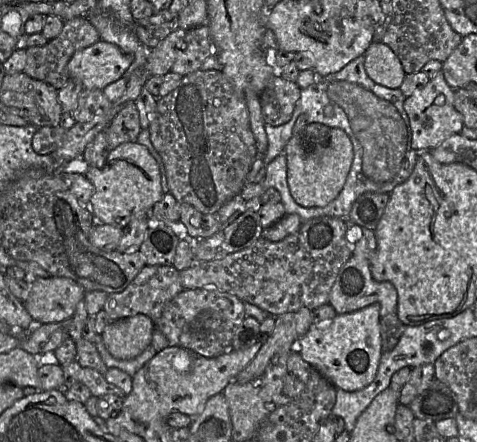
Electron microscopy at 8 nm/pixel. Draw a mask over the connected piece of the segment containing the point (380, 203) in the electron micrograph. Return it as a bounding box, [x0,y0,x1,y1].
[348,192,390,230]

